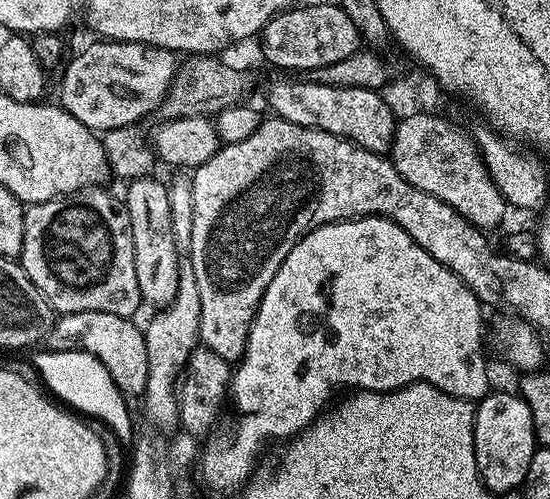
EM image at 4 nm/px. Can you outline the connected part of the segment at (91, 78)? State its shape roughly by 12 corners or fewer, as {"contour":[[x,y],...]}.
{"contour":[[96,42],[69,61],[59,106],[97,133],[155,112],[177,56]]}

